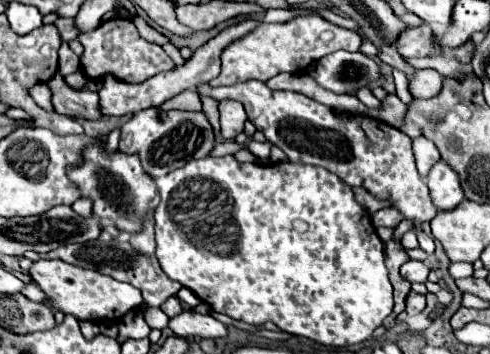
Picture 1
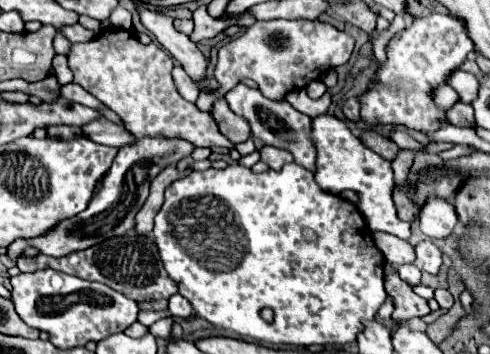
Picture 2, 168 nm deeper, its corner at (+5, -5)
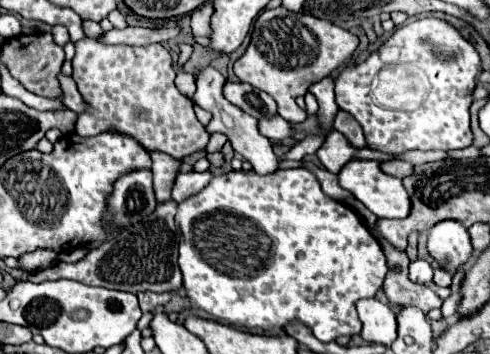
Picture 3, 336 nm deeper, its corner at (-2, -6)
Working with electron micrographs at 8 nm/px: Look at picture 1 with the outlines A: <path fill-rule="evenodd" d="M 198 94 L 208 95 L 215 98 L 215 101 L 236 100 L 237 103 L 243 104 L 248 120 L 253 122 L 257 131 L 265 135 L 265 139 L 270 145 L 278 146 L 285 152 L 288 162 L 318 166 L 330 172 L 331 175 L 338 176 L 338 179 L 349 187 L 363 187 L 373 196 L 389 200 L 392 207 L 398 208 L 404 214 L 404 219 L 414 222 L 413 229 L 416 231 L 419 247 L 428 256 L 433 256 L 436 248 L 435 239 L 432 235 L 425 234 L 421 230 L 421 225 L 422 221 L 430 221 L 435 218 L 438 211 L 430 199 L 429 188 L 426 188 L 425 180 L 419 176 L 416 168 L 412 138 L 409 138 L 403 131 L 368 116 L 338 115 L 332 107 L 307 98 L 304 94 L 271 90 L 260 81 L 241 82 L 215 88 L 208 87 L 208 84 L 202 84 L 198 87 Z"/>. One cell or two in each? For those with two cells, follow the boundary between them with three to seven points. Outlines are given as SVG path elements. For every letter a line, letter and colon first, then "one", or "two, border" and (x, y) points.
A: one

